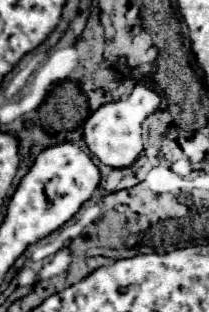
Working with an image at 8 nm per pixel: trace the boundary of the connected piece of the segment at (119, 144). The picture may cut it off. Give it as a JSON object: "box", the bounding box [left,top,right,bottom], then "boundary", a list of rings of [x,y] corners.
{"box":[83,86,159,168],"boundary":[[[137,86],[129,98],[119,102],[107,102],[97,108],[83,124],[83,140],[87,148],[107,166],[111,168],[127,168],[131,166],[139,152],[143,150],[141,144],[141,122],[159,106],[159,96],[149,90],[147,86]]]}

